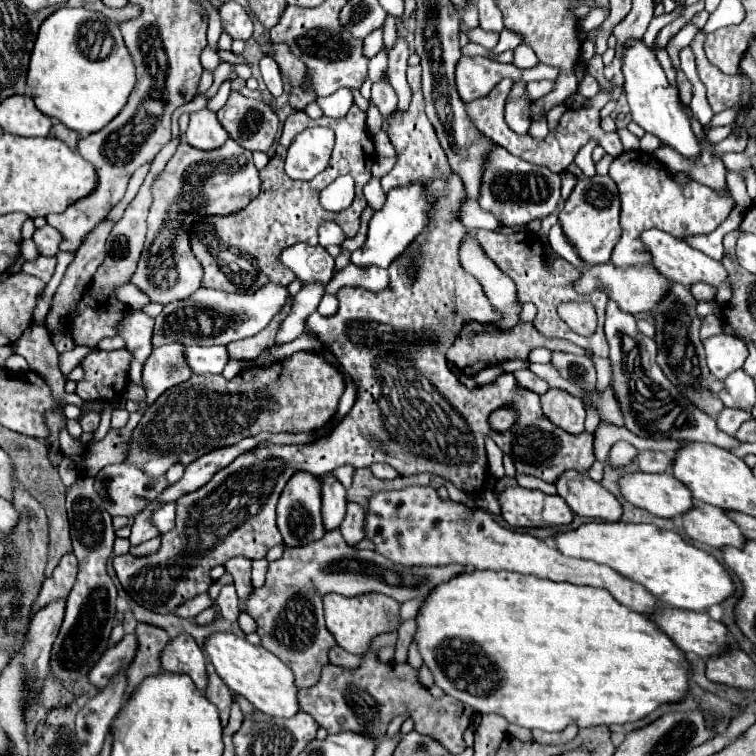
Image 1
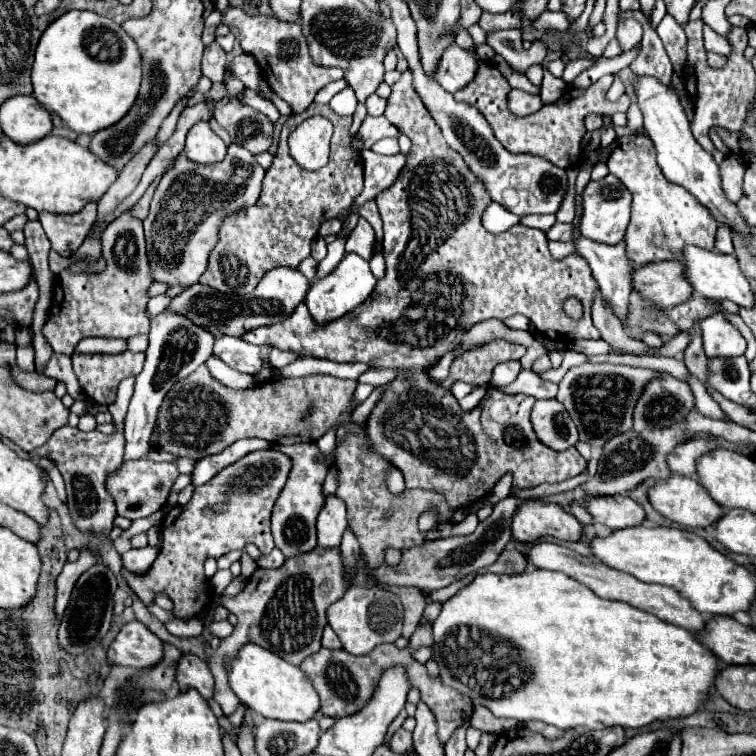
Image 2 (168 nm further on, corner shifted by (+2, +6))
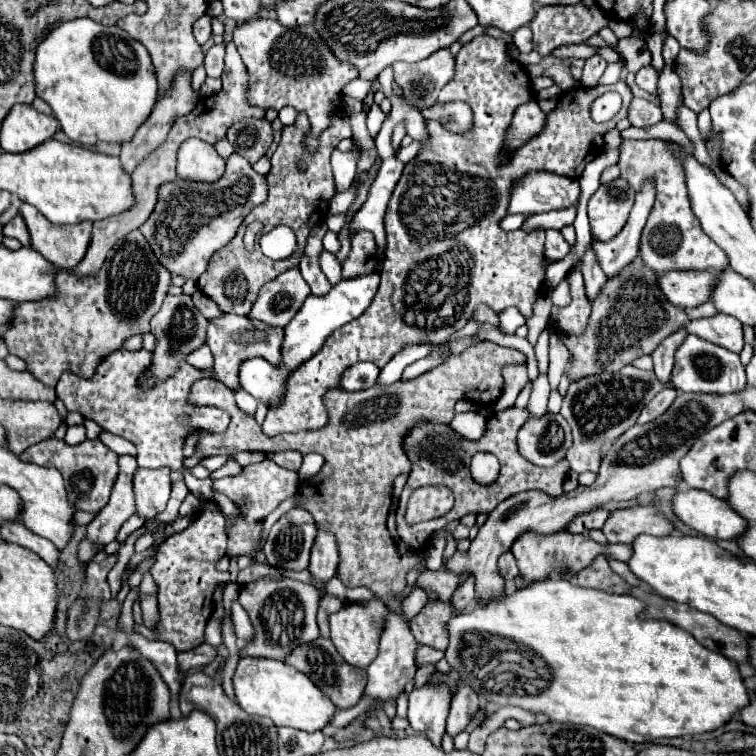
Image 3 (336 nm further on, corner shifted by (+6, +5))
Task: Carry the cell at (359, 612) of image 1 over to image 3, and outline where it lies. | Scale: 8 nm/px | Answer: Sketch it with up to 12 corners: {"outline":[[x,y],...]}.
{"outline":[[374,600],[330,616],[330,638],[354,668],[368,668],[388,608]]}

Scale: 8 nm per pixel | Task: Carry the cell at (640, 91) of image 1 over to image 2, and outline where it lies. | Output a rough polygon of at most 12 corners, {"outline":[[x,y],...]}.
{"outline":[[634,75],[658,165],[718,223],[748,231],[676,91]]}

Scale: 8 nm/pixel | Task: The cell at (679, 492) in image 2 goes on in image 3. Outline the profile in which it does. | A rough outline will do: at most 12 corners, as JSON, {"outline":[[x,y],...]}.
{"outline":[[678,490],[672,508],[714,540],[736,540],[748,520],[708,492]]}

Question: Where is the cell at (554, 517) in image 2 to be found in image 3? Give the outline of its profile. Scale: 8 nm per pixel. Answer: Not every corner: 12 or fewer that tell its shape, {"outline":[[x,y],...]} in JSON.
{"outline":[[526,532],[512,546],[524,584],[578,574],[596,554],[628,562],[628,544]]}

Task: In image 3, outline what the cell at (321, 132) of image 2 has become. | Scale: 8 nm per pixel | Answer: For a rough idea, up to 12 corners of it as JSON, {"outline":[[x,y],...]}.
{"outline":[[312,24],[236,26],[248,104],[318,134],[358,78]]}

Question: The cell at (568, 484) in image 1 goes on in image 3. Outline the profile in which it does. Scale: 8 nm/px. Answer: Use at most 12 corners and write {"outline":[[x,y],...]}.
{"outline":[[654,506],[612,512],[608,542],[632,544],[640,534],[670,536],[674,524]]}

